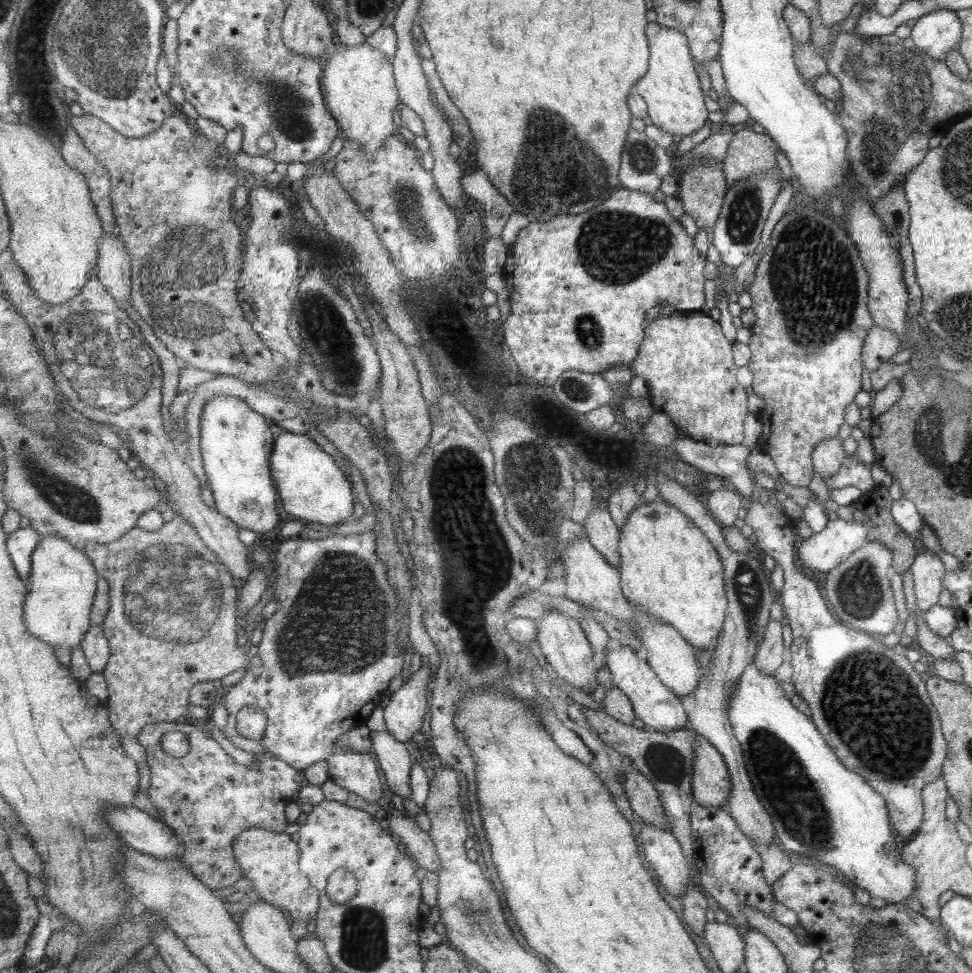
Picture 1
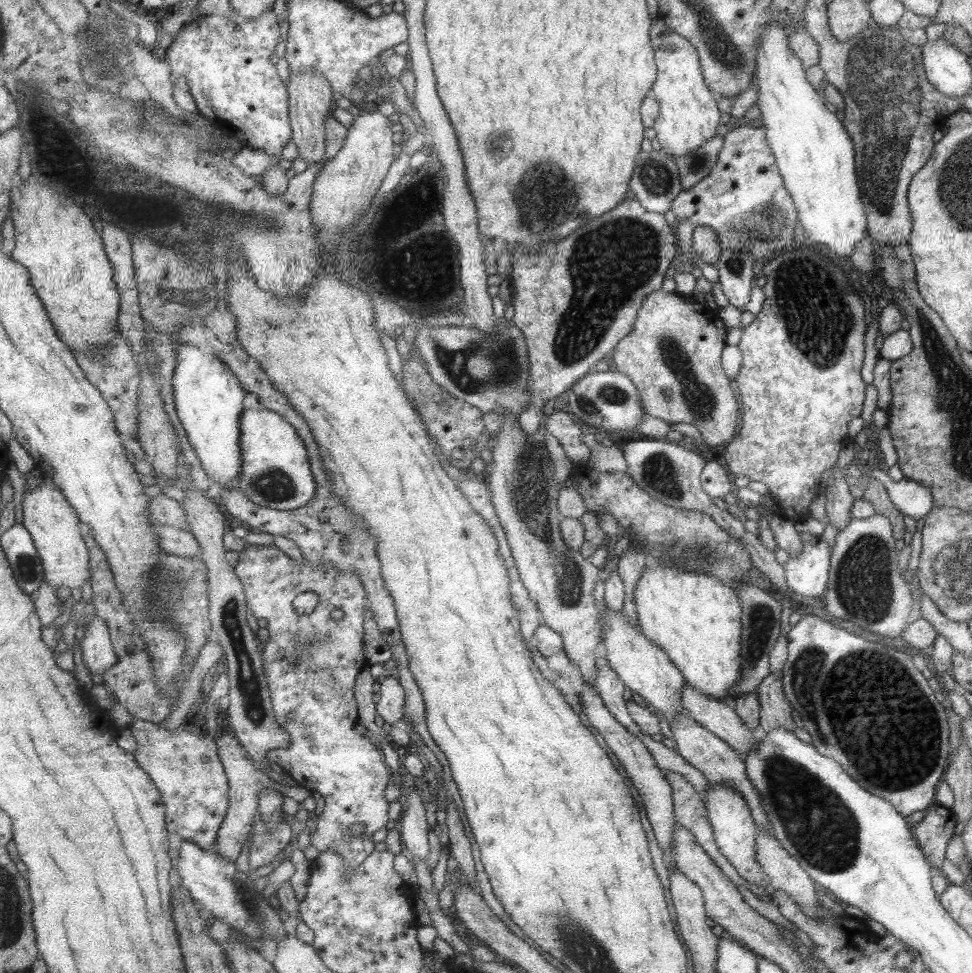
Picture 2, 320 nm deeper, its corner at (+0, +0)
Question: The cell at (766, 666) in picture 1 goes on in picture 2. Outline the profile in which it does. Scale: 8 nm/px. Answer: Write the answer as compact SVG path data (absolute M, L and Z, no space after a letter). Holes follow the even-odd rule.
M782 672L770 673L761 680L757 691L757 702L759 702L759 733L769 733L771 729L779 727L793 732L796 726L791 719L792 708L787 704L788 700L783 698L781 692Z

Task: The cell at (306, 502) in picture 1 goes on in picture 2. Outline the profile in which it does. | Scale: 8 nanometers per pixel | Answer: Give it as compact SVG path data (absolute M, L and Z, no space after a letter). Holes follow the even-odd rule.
M250 407L241 417L243 460L238 486L249 500L276 511L292 511L304 507L317 492L308 449L297 429L271 409Z

